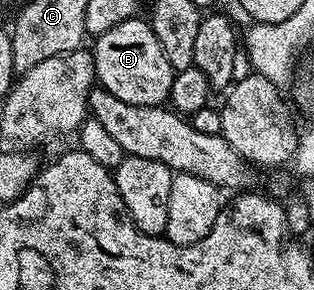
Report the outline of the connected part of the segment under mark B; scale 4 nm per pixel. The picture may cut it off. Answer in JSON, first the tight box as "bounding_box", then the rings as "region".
{"bounding_box":[91,18,174,107],"region":[[[147,18],[122,21],[122,25],[114,25],[114,29],[95,36],[94,43],[96,47],[93,46],[91,52],[96,66],[96,83],[103,90],[129,105],[159,107],[169,102],[174,72]]]}

